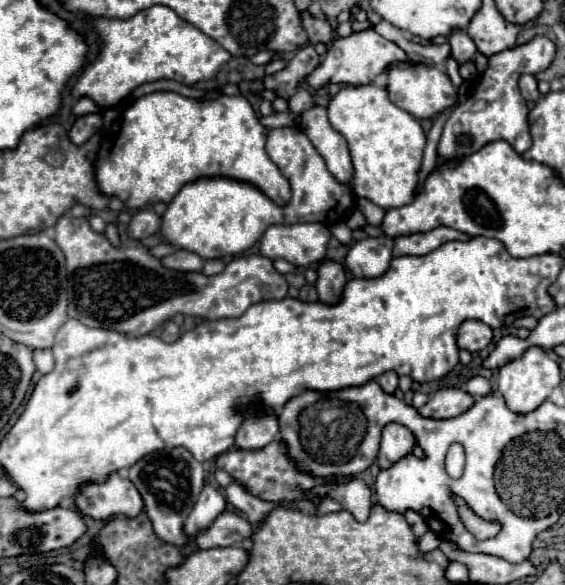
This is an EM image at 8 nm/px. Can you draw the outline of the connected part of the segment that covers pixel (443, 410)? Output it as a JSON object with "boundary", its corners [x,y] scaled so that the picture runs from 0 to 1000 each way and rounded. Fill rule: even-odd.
{"boundary":[[[779,665],[772,668],[750,696],[740,699],[747,713],[758,716],[800,716],[818,709],[825,699],[832,699],[839,689],[839,679],[814,665]]]}

